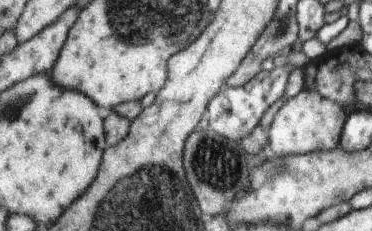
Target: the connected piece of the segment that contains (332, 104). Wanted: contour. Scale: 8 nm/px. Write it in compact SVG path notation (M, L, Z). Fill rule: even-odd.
M304 89L289 98L271 120L270 153L278 157L305 155L312 151L330 151L340 146L346 114L337 101L322 96L318 91Z

